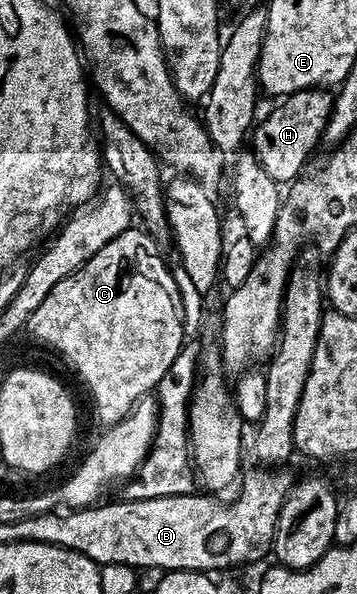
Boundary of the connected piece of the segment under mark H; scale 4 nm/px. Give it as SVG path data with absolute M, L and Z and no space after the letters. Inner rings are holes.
M306 88L294 92L291 96L282 97L281 102L276 103L279 105L264 120L262 117L254 125L253 151L261 166L265 166L265 174L269 174L269 178L273 178L276 182L290 182L307 167L312 159L311 151L314 150L315 143L320 143L324 139L332 101L333 96L330 91L323 88Z

